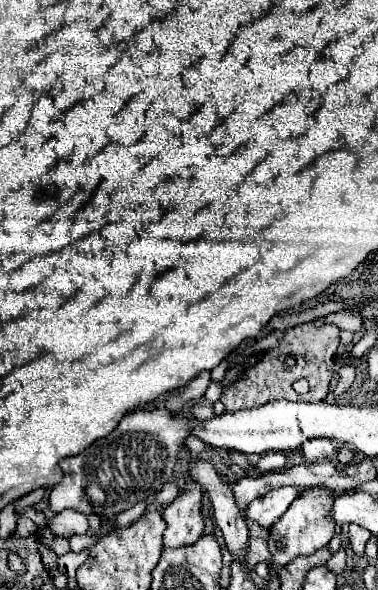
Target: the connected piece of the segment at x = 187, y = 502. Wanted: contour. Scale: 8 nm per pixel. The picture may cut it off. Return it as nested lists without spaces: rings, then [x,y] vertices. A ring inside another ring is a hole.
[[[195,481],[187,483],[187,491],[179,493],[179,497],[163,509],[163,519],[167,523],[163,533],[165,547],[177,549],[197,541],[205,527],[201,517],[201,485]]]

